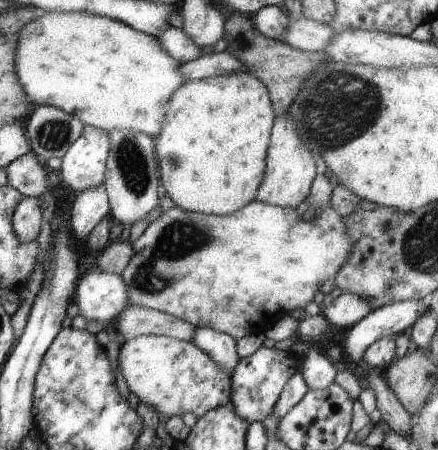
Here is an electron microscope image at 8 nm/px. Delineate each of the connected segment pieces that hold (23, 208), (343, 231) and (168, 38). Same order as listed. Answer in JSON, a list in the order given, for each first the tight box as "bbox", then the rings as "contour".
[{"bbox":[14,197,42,242],"contour":[[[24,197],[14,214],[16,234],[24,239],[24,242],[37,240],[40,224],[42,224],[42,208],[38,197]]]},{"bbox":[121,200,357,341],"contour":[[[254,200],[250,205],[246,205],[238,212],[229,215],[209,215],[186,211],[174,206],[174,208],[162,211],[156,220],[148,224],[142,236],[131,241],[131,244],[134,256],[130,258],[124,272],[121,272],[123,278],[127,280],[129,297],[132,298],[132,302],[128,302],[128,306],[144,306],[160,310],[189,322],[196,328],[212,328],[212,330],[232,335],[232,338],[238,341],[243,336],[250,334],[266,333],[275,321],[283,316],[290,315],[294,310],[305,310],[306,306],[314,300],[314,296],[320,291],[322,284],[326,281],[335,280],[336,274],[351,258],[357,243],[352,239],[351,232],[348,231],[345,218],[330,206],[323,209],[313,221],[307,222],[297,214],[296,208],[276,206]]]},{"bbox":[157,25,202,64],"contour":[[[168,25],[168,28],[162,30],[162,34],[157,36],[162,44],[162,48],[181,64],[196,60],[202,56],[202,46],[194,44],[186,32],[180,28],[175,28],[172,25]]]}]

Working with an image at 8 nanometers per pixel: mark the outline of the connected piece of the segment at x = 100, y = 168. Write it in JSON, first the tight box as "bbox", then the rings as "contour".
{"bbox":[60,125,111,192],"contour":[[[85,125],[82,134],[62,158],[60,181],[72,192],[84,192],[104,184],[111,134],[108,130]]]}

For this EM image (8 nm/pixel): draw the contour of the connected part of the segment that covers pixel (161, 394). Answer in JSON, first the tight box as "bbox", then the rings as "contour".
{"bbox":[118,335,231,419],"contour":[[[164,335],[121,340],[118,362],[130,392],[162,416],[182,417],[192,412],[199,419],[231,400],[231,375],[192,341]]]}

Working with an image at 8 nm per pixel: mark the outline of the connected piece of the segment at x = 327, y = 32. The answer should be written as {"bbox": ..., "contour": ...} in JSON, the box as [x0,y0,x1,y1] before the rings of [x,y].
{"bbox":[284,17,334,52],"contour":[[[300,17],[290,21],[284,34],[284,43],[304,52],[323,51],[330,44],[334,34],[334,28],[330,28],[328,23]]]}

